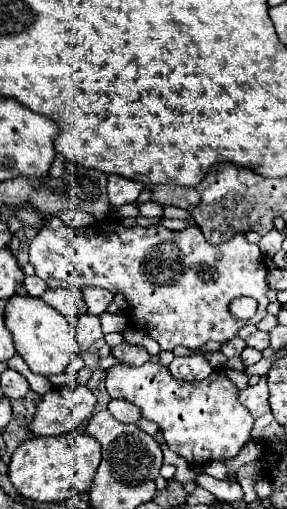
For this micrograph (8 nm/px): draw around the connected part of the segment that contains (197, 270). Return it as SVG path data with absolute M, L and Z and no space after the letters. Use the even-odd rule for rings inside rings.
M52 216L44 222L30 244L30 262L36 268L36 276L40 276L50 288L82 290L82 286L104 286L112 294L122 294L128 302L124 314L130 318L130 324L136 330L152 336L164 352L172 352L180 344L188 348L200 348L208 340L228 342L238 336L242 326L258 324L266 316L268 268L260 248L256 244L250 244L244 234L236 234L232 240L212 246L204 240L204 234L198 226L174 232L166 230L164 226L124 228L116 220L106 220L88 228L74 230ZM238 296L252 296L258 300L256 316L252 316L250 320L236 320L228 312L228 304Z

